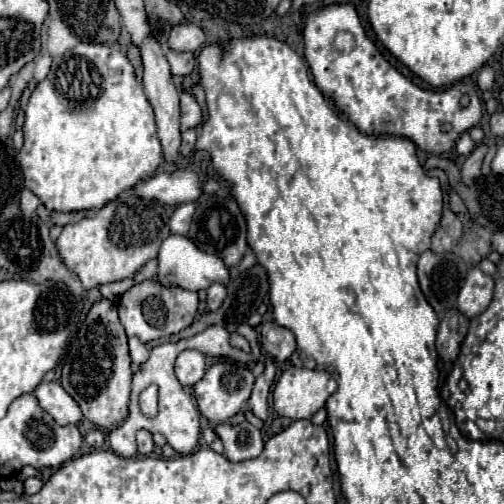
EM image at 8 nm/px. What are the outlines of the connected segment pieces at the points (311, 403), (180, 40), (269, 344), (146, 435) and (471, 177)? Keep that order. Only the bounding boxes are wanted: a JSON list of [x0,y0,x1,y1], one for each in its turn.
[[273,367,337,419],[169,23,207,53],[261,321,297,361],[137,429,155,455],[461,145,487,185]]

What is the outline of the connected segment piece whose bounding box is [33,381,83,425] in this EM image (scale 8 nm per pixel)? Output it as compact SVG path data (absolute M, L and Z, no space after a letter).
M41 383L35 393L39 405L59 423L59 425L77 425L83 419L75 399L59 383Z

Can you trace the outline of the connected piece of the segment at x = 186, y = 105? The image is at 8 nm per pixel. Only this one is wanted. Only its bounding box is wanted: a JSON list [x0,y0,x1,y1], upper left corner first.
[179,91,201,131]

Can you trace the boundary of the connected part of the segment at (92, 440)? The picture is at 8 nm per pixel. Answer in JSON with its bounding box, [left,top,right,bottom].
[85,427,105,447]

